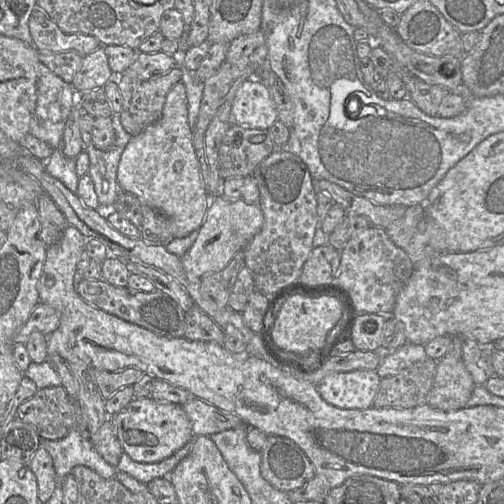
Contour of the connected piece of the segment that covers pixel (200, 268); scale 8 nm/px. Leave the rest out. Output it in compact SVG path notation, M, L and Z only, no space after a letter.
M223 195L215 197L211 200L204 221L198 229L195 242L180 257L185 271L189 276L202 278L208 273L222 270L261 230L263 222L263 213L257 203L249 204Z

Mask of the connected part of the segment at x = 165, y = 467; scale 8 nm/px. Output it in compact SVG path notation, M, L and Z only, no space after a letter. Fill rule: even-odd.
M193 440L173 453L170 457L154 463L140 463L123 453L115 467L117 471L125 472L137 481L147 484L156 478L168 476L176 465L190 452Z

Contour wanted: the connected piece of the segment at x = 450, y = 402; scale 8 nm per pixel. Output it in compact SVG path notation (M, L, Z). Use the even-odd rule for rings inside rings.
M441 358L438 361L428 405L442 411L466 408L475 386L461 358Z

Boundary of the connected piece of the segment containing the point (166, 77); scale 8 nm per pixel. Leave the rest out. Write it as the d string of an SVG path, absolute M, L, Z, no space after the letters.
M173 68L151 80L141 80L130 70L115 78L122 96L119 121L127 133L135 136L161 117L167 94L181 81L182 69Z

